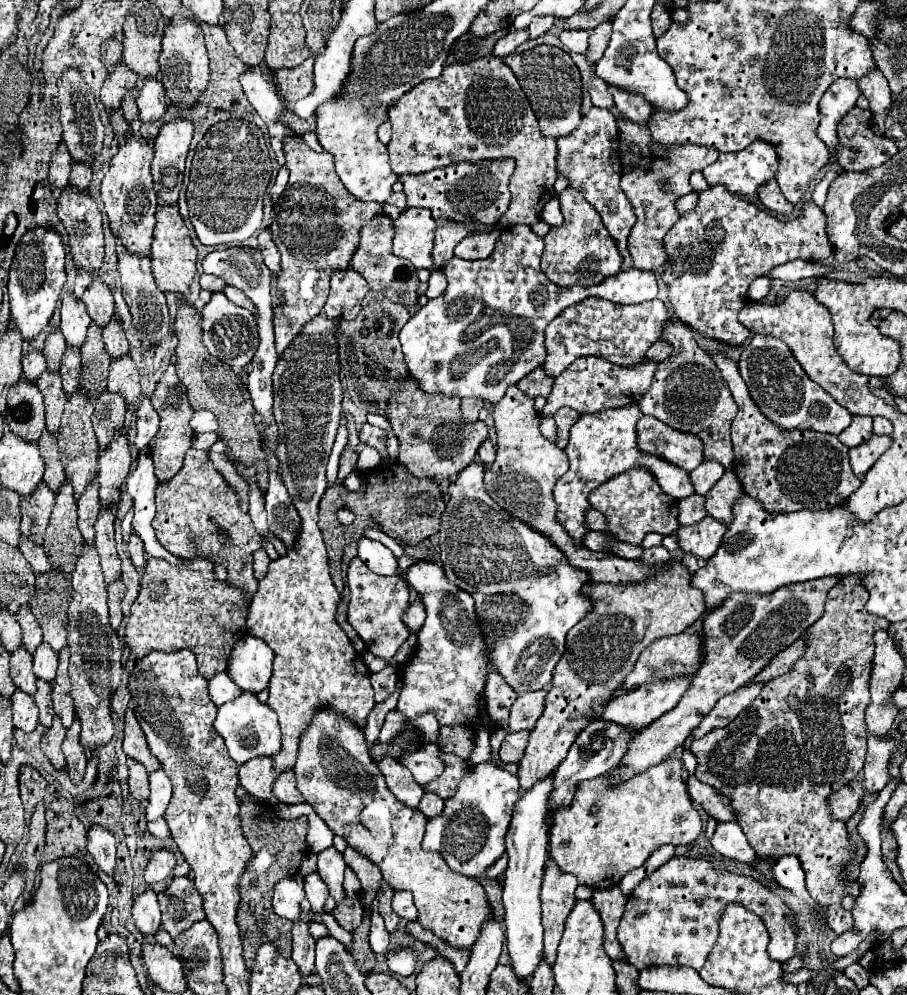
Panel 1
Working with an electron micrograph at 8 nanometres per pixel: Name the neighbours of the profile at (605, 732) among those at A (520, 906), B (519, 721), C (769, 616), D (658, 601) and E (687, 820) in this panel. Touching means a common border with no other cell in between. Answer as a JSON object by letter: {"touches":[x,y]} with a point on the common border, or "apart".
{"A":{"touches":[552,791]},"B":"apart","C":{"touches":[625,753]},"D":{"touches":[575,740]},"E":{"touches":[575,788]}}

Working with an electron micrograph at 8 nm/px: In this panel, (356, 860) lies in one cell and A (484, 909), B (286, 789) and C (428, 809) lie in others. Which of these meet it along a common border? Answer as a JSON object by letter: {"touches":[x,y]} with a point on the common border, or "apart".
{"A":{"touches":[369,859]},"B":"apart","C":"apart"}

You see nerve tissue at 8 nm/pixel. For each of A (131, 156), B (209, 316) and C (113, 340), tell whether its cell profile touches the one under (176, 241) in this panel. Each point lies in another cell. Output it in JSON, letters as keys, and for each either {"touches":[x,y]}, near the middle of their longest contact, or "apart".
{"A":{"touches":[153,231]},"B":"apart","C":"apart"}

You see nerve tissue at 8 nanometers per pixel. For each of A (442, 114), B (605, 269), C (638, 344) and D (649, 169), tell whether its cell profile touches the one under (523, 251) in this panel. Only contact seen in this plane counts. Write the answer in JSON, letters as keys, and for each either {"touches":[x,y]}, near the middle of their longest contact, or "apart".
{"A":{"touches":[516,224]},"B":{"touches":[569,286]},"C":{"touches":[578,303]},"D":{"touches":[645,269]}}

